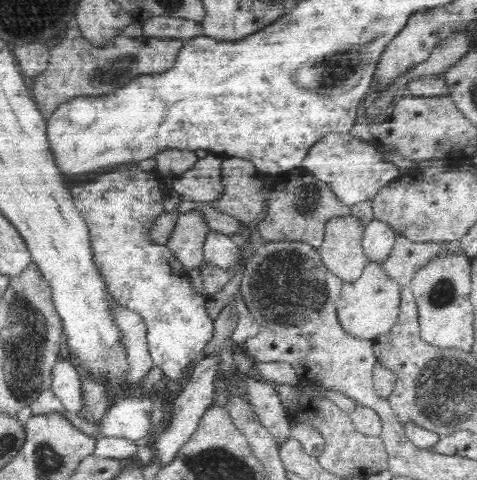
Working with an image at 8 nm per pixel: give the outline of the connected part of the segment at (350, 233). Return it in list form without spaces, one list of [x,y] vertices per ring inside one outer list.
[[[353,215],[334,217],[326,223],[319,254],[327,270],[343,282],[354,283],[366,267],[367,256],[361,245],[364,229]]]

